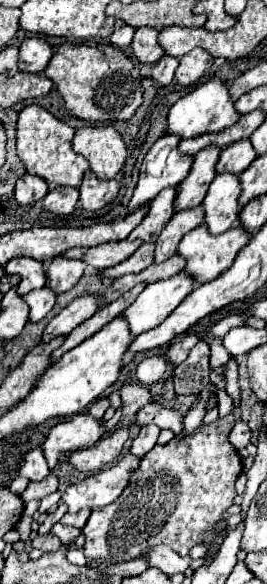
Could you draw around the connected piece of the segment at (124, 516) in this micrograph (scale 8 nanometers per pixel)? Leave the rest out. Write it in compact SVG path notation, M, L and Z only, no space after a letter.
M231 357L225 363L225 391L227 395L233 399L233 411L225 417L217 417L213 423L203 423L195 433L191 435L179 435L177 439L171 439L167 445L155 445L155 449L151 449L143 459L139 469L133 473L127 489L123 489L121 497L117 501L113 501L111 505L103 507L103 509L95 509L87 521L87 525L83 527L83 535L87 539L83 551L87 561L99 559L105 563L123 563L123 561L131 561L135 557L139 557L139 553L151 545L169 545L175 553L179 555L187 555L189 549L193 545L205 543L209 547L207 555L205 555L205 565L209 565L219 547L215 543L217 535L225 535L225 529L215 531L215 525L219 521L223 521L225 511L233 505L233 497L235 493L235 481L243 469L241 457L237 455L235 447L229 443L229 431L233 429L235 423L235 409L239 405L239 383L237 383L237 361Z

